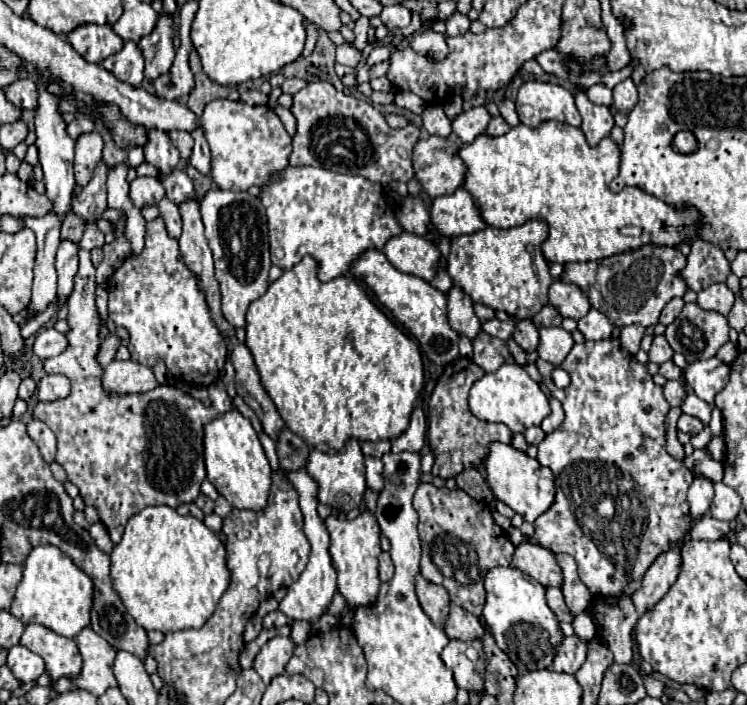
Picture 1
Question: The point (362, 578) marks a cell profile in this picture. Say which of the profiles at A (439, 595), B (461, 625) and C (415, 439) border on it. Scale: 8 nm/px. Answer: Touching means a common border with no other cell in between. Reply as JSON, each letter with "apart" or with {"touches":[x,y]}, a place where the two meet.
{"A":"apart","B":"apart","C":"apart"}

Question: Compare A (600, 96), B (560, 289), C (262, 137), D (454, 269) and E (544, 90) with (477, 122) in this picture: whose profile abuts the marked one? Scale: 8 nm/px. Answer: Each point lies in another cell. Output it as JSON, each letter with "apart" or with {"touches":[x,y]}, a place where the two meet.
{"A":"apart","B":"apart","C":"apart","D":"apart","E":"apart"}

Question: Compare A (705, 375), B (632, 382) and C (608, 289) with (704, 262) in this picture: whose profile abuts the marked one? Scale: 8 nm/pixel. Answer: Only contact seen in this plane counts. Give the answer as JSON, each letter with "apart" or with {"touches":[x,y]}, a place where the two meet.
{"A":"apart","B":"apart","C":{"touches":[681,274]}}

